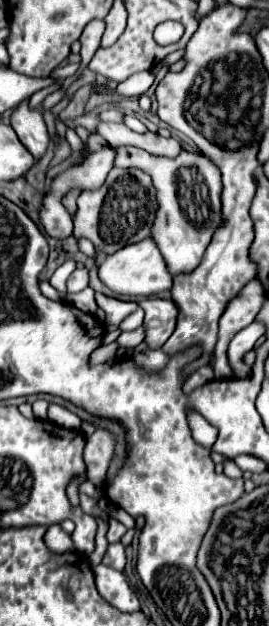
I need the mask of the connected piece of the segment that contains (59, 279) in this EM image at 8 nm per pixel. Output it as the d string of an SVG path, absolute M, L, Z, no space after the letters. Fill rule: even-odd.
M65 262L65 264L61 264L55 272L53 272L53 276L51 276L51 286L53 288L57 288L57 292L61 294L61 296L65 296L67 294L67 288L65 288L65 282L67 282L67 278L69 278L69 274L73 272L73 262Z

